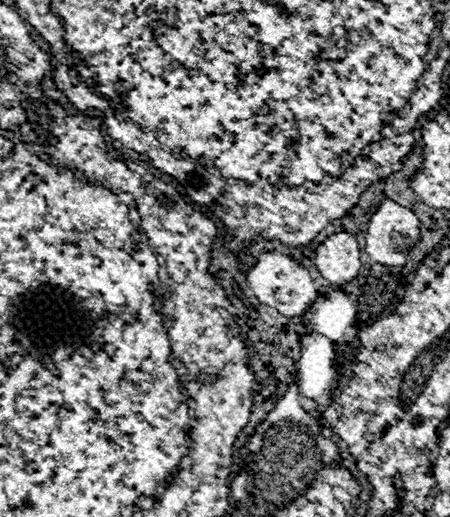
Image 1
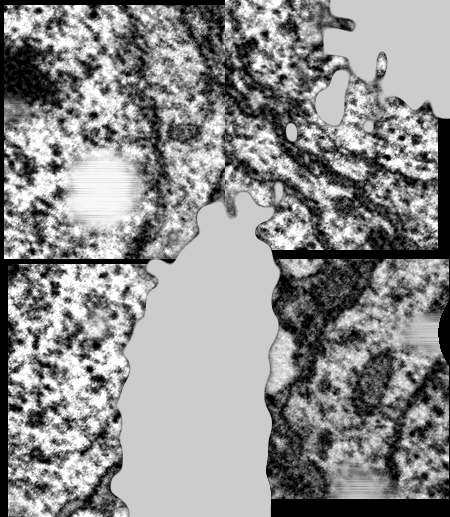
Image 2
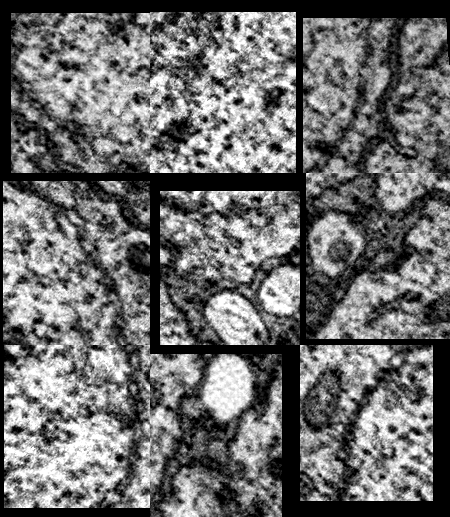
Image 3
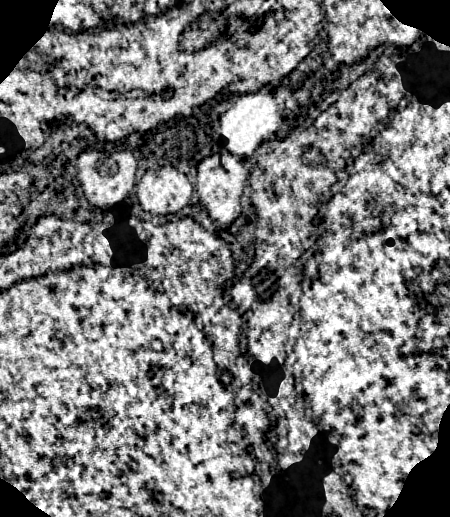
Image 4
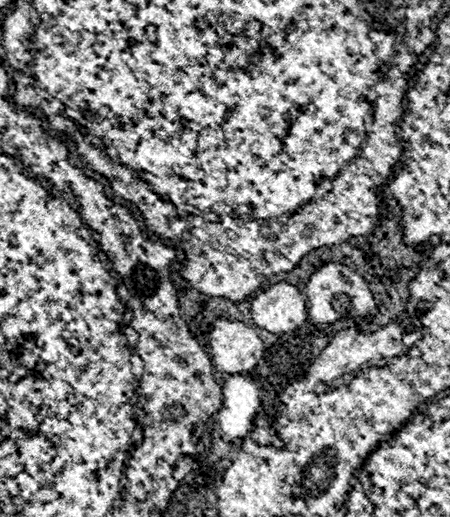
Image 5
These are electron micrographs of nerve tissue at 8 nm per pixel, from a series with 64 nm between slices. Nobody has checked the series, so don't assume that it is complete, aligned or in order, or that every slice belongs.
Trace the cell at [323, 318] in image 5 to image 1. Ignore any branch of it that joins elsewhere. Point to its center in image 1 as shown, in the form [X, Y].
[393, 232]

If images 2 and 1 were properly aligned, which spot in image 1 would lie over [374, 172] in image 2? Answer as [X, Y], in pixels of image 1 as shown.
[200, 170]

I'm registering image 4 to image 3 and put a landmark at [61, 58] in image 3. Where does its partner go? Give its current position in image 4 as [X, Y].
[217, 507]

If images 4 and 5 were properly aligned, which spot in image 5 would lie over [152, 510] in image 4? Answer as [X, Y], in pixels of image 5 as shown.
[127, 23]

